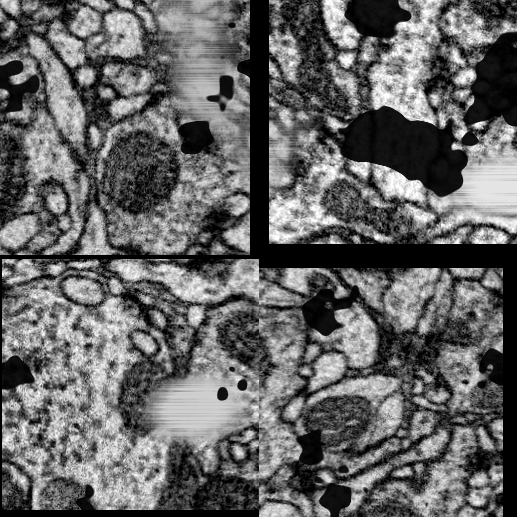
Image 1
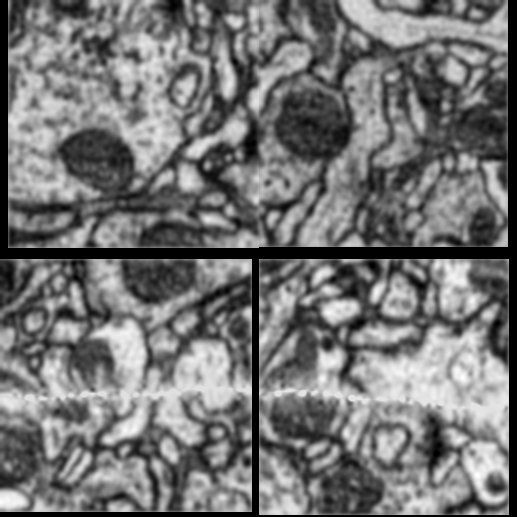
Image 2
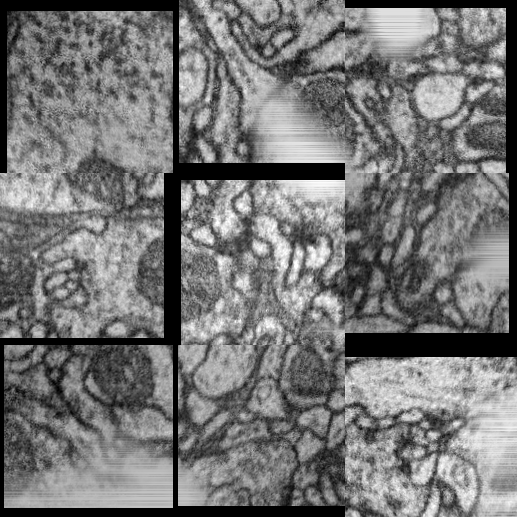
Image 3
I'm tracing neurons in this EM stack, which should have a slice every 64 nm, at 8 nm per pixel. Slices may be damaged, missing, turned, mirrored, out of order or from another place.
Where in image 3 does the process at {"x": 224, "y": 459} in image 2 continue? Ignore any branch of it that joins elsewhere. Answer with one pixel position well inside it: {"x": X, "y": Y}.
{"x": 235, "y": 435}

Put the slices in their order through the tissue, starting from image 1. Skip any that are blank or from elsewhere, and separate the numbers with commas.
1, 3, 2

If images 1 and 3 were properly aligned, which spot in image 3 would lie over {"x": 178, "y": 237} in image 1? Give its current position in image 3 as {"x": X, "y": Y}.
{"x": 278, "y": 202}

